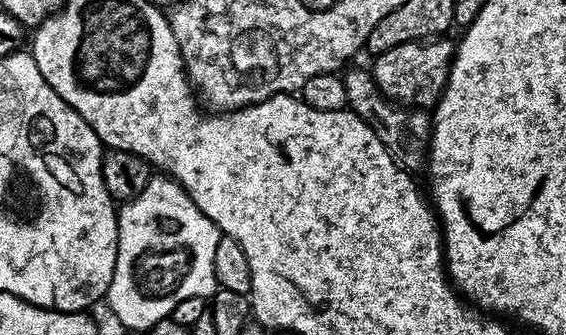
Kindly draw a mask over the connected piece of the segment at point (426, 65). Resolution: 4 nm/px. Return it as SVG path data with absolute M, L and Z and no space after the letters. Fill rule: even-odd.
M440 36L437 38L428 38L422 42L410 42L409 44L397 44L397 48L389 48L389 52L381 52L380 54L374 55L373 61L375 62L372 66L369 66L369 73L371 79L377 84L379 93L384 94L389 102L394 102L398 105L405 106L408 108L433 108L439 103L439 97L443 95L443 89L447 83L447 77L449 76L449 68L451 67L451 61L455 59L455 47L454 41L450 42L450 37Z

